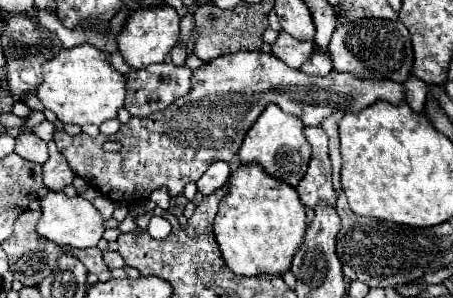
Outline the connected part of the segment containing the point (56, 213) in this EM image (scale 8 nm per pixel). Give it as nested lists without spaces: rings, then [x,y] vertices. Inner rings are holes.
[[[49,191],[41,199],[41,213],[43,215],[37,223],[37,233],[59,245],[71,245],[71,247],[79,247],[79,249],[95,247],[105,231],[105,219],[101,217],[101,213],[95,209],[95,205],[91,201],[83,199],[81,195],[67,197],[65,193]]]

